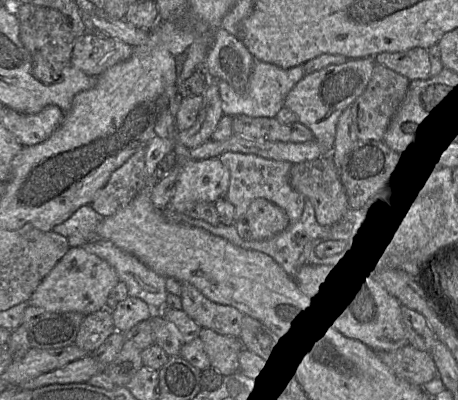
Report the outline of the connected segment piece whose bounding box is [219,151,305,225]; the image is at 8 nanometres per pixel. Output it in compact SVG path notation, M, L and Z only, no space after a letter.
M225 152L220 161L229 169L230 183L227 191L228 200L234 205L234 223L246 212L256 198L264 198L284 210L289 225L295 224L301 217L305 198L294 190L289 183L289 171L292 163L277 161L253 153Z

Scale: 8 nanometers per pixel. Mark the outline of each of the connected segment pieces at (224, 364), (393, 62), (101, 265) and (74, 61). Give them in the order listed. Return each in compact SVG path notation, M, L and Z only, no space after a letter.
M201 328L199 338L209 358L210 367L223 377L231 376L238 367L241 345L237 338L219 335L216 332Z
M417 47L404 52L383 52L375 56L375 61L410 81L430 78L431 62L425 48Z
M82 246L70 247L52 271L39 284L29 302L50 312L78 312L85 316L106 308L111 291L119 278L105 260L87 252Z
M86 32L76 38L70 63L89 76L97 77L111 66L127 60L133 47L106 33Z

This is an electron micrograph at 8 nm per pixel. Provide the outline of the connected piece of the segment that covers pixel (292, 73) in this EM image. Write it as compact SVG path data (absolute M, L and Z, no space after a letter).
M255 61L248 89L243 94L237 93L227 82L217 80L223 113L230 116L243 114L251 117L275 117L283 108L287 94L304 76L303 64L283 69L270 63Z

